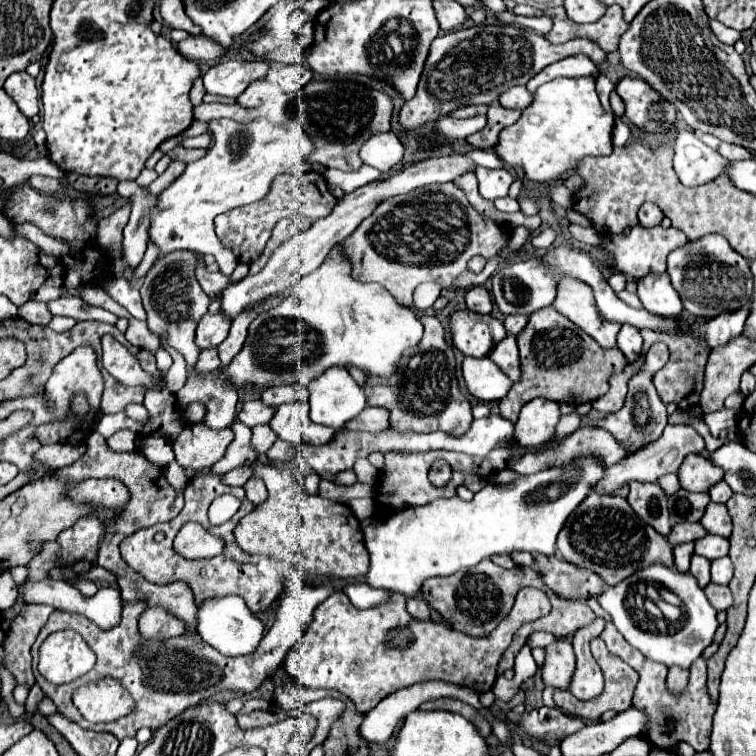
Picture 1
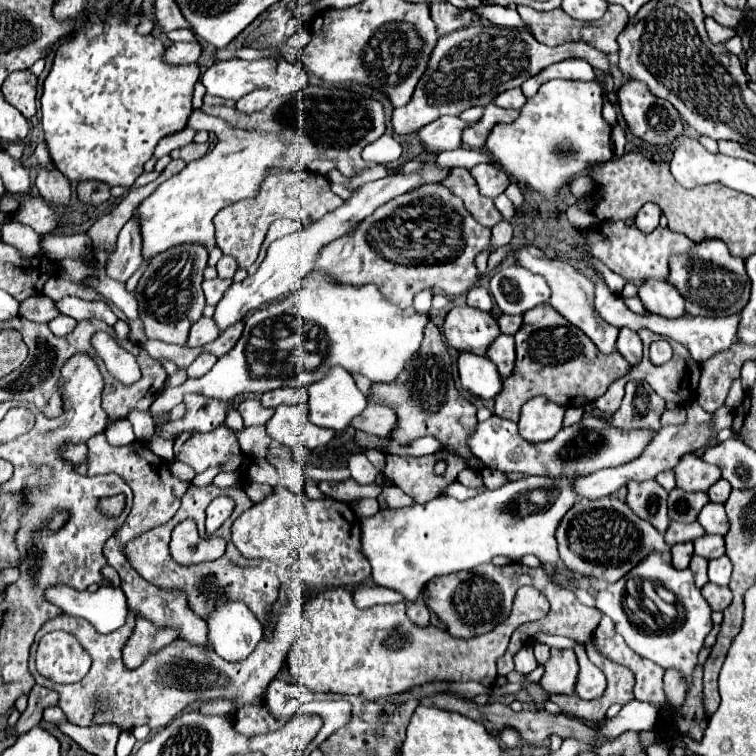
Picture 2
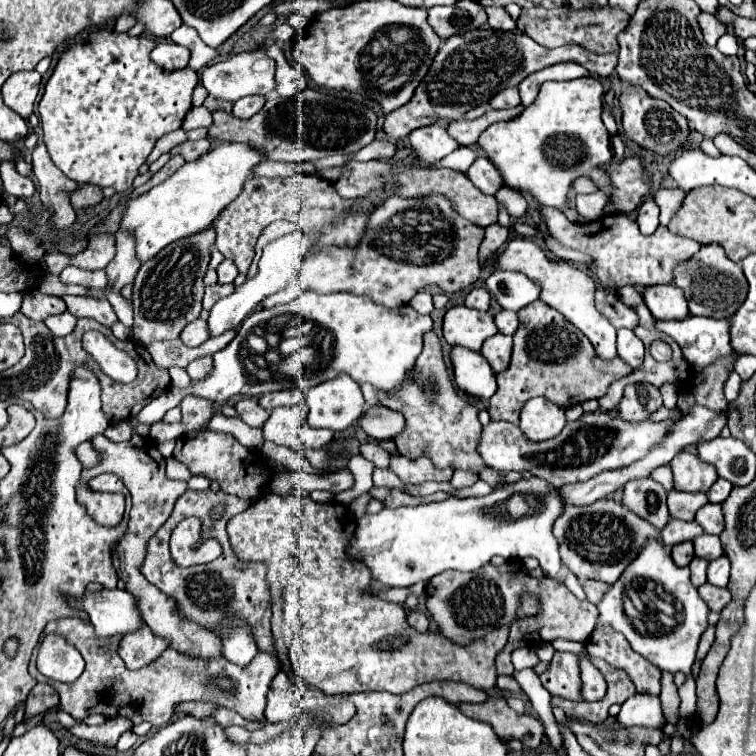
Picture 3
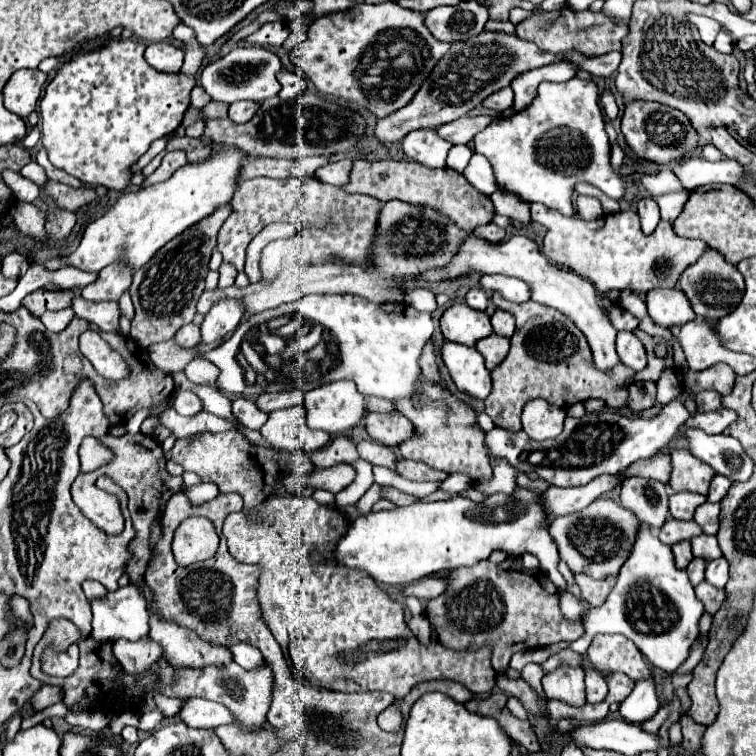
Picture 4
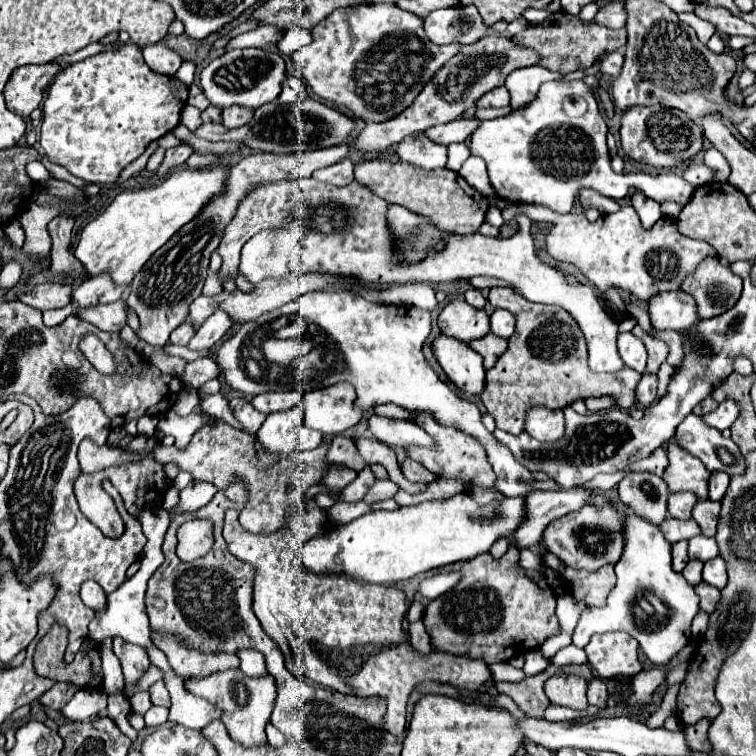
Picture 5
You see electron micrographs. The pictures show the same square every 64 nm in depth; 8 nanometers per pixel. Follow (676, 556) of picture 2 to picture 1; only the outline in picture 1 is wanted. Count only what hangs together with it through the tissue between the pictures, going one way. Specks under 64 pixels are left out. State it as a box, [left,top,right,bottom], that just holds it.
[674,544,694,572]

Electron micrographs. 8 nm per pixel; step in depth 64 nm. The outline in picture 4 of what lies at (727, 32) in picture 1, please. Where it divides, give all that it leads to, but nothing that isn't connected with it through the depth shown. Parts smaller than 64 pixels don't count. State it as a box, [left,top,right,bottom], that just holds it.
[688,14,720,46]

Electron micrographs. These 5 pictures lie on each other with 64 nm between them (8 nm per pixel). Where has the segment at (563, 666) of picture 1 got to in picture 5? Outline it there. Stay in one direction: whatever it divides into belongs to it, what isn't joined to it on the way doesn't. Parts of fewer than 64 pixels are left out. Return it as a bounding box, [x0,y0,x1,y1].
[544,676,588,710]

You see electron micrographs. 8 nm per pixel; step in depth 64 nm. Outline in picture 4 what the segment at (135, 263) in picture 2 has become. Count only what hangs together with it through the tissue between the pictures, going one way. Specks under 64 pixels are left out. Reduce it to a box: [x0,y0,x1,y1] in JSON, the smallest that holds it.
[80,264,132,302]

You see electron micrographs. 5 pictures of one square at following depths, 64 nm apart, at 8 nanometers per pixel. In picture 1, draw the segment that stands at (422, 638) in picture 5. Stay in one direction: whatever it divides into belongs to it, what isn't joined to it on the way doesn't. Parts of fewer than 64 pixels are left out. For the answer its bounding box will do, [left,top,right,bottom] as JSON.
[406,596,430,620]

